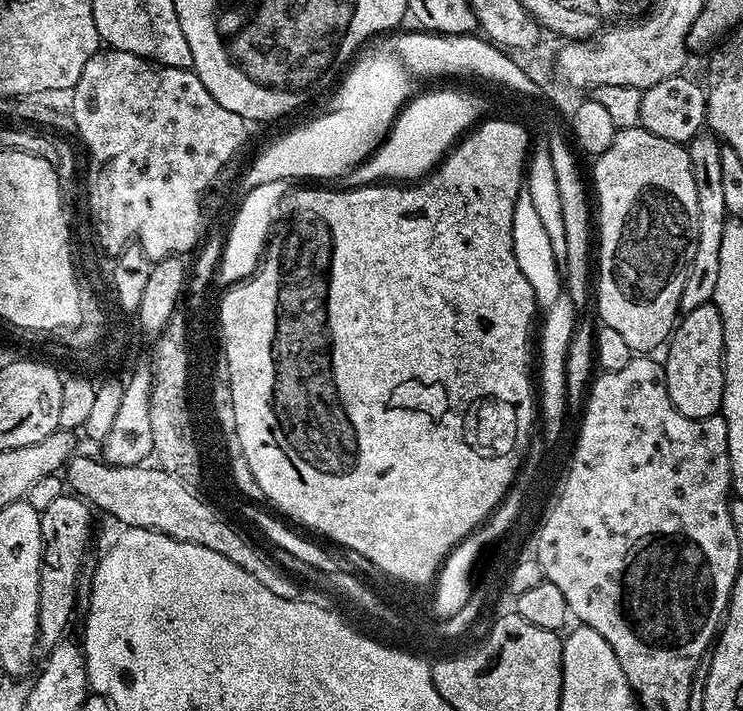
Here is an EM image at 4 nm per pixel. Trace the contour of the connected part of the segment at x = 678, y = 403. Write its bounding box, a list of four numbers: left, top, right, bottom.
[662,303,724,420]

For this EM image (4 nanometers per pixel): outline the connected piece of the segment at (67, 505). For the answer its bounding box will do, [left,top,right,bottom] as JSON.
[37,494,92,652]

